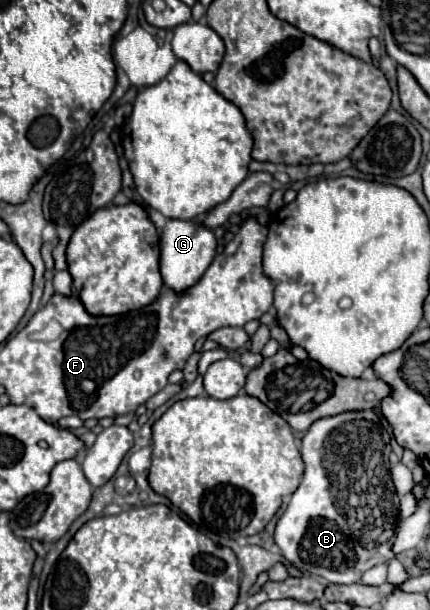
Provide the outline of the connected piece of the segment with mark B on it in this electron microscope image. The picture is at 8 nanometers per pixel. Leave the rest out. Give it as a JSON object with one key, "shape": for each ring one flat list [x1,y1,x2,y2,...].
{"shape":[[373,410,343,412,331,418,321,418,315,426,311,426,311,430,307,430,301,444,305,474,275,528,275,544,293,568,303,574,323,576,327,582,355,584,361,580,365,570,393,558,391,546,399,508,389,474,389,454,389,432,383,428,379,414]]}

